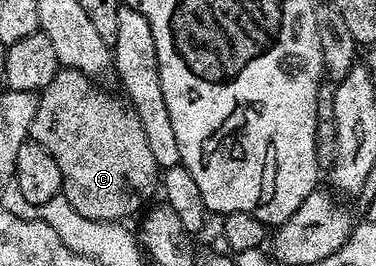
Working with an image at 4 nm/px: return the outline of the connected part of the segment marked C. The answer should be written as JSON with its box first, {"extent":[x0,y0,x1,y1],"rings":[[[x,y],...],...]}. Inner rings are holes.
{"extent":[30,67,145,222],"rings":[[[60,67],[53,82],[39,96],[37,114],[33,114],[31,123],[30,139],[45,146],[45,150],[53,154],[53,162],[61,166],[61,196],[71,205],[76,217],[123,222],[128,219],[129,210],[129,154],[139,152],[139,132],[145,124],[143,120],[139,120],[140,113],[134,107],[128,106],[122,99],[119,101],[117,97],[102,92],[95,84],[98,83],[83,72]]]}

